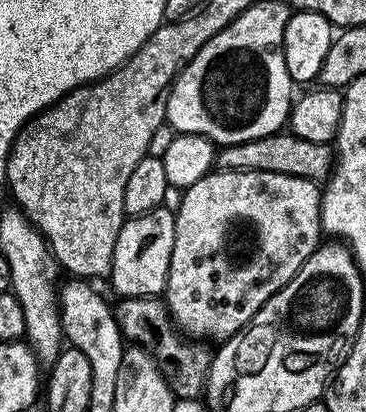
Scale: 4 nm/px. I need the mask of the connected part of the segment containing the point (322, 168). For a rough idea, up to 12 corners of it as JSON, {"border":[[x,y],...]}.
{"border":[[289,132],[223,146],[220,170],[276,172],[319,184],[335,151]]}

